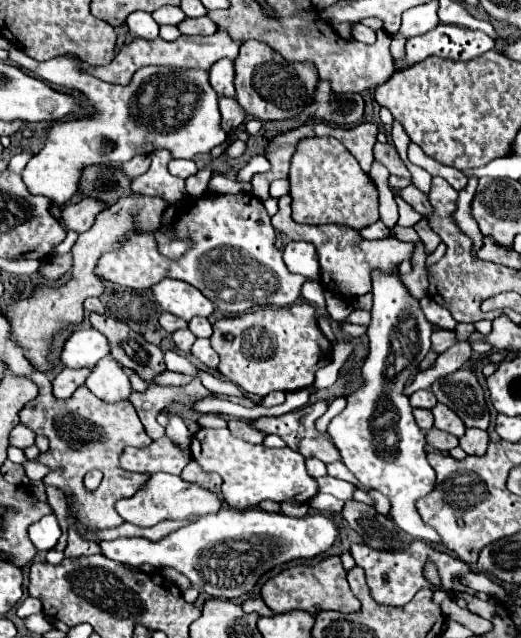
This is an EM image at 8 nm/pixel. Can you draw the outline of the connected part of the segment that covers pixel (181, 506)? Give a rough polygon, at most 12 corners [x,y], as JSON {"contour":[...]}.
{"contour":[[153,473],[115,509],[127,523],[217,513],[221,499],[177,475]]}

